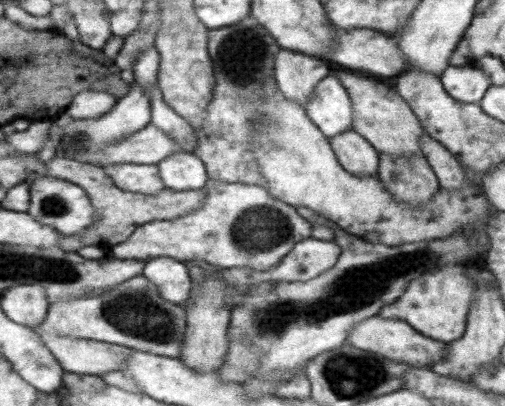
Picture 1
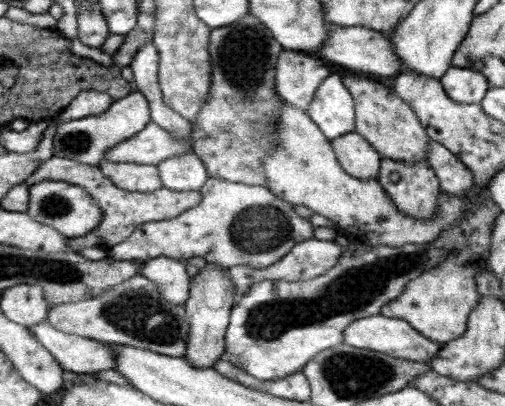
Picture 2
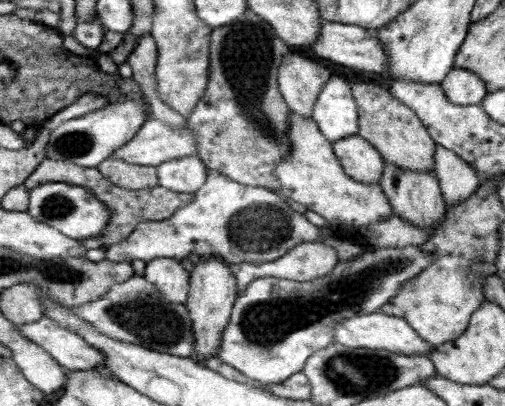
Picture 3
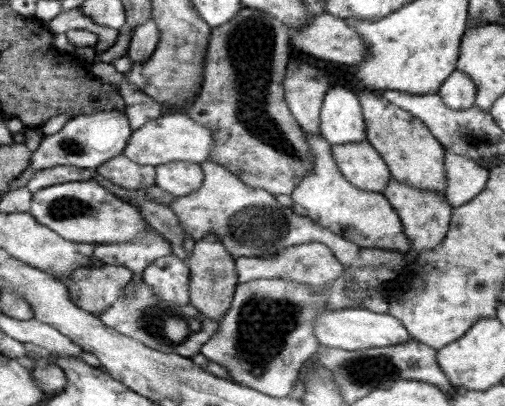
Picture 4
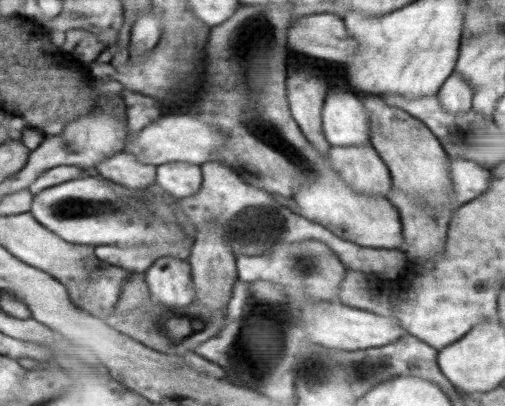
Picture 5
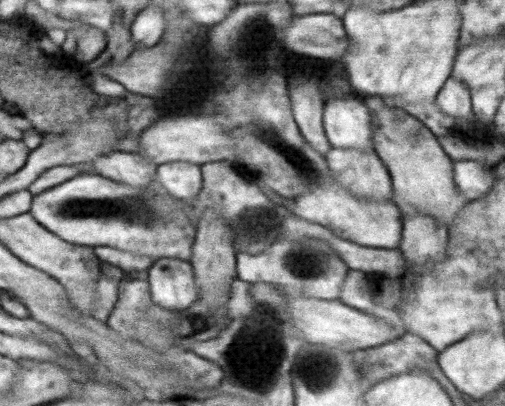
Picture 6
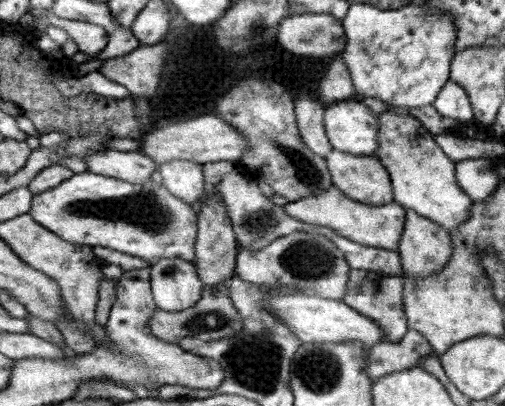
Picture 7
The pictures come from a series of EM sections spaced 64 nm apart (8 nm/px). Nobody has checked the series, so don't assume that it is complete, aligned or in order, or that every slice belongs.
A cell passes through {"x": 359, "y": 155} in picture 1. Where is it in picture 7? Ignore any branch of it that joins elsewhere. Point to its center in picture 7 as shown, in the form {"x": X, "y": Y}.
{"x": 364, "y": 178}

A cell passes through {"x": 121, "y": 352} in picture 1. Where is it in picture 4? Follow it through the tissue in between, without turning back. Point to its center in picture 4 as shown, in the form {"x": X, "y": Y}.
{"x": 35, "y": 332}

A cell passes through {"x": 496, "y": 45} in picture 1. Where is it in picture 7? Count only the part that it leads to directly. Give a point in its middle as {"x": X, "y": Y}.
{"x": 482, "y": 71}

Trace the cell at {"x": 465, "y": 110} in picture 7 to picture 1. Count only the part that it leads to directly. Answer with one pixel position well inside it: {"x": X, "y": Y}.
{"x": 467, "y": 84}

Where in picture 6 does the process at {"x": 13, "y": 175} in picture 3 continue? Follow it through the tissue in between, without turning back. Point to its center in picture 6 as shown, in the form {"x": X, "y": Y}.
{"x": 9, "y": 157}

